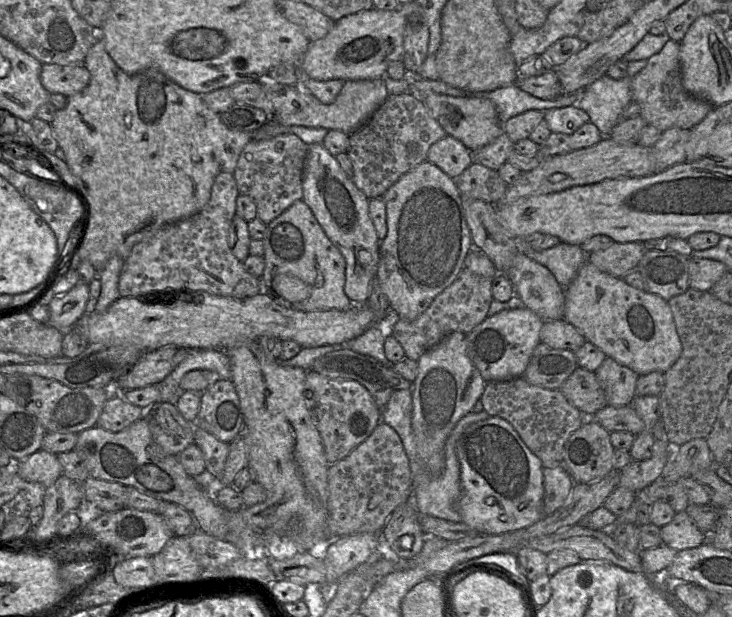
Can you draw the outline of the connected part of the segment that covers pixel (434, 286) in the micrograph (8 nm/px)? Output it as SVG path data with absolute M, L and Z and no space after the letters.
M429 161L401 176L382 198L386 205L387 235L380 242L376 279L389 300L395 318L412 321L458 277L472 249L472 238L455 180Z

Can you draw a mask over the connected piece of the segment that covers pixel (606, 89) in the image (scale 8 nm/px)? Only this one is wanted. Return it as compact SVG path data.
M647 60L627 63L627 75L613 79L606 74L584 89L577 107L584 110L590 122L597 126L604 137L610 137L613 128L622 119L623 109L632 101L632 78L647 64Z

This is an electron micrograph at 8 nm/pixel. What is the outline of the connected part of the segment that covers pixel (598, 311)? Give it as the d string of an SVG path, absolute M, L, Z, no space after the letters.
M586 261L574 280L564 290L564 297L564 320L579 330L586 341L601 349L608 358L630 368L639 376L655 371L665 373L679 359L682 344L677 334L673 314L668 302L660 296L636 289L622 278L602 272Z

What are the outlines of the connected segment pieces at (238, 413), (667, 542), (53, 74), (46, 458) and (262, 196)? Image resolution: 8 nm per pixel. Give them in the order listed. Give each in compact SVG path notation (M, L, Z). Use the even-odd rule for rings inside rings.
M216 379L201 394L201 406L194 427L230 444L244 426L244 416L235 386L230 379Z
M686 511L675 514L670 523L660 529L663 545L677 551L695 548L707 541L707 535L701 531Z
M42 64L40 80L51 94L65 96L83 91L90 81L90 72L83 64Z
M43 449L22 461L15 462L13 468L27 482L39 483L45 488L63 475L57 455Z
M288 133L266 140L252 139L243 148L234 171L239 194L253 199L257 217L266 225L303 198L302 178L308 147L297 135Z

